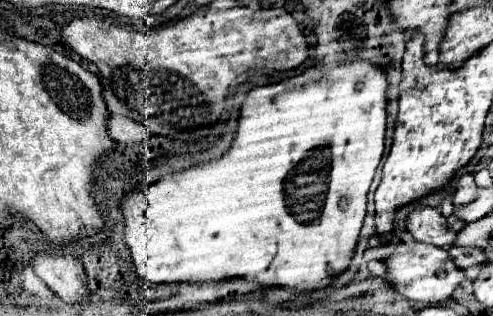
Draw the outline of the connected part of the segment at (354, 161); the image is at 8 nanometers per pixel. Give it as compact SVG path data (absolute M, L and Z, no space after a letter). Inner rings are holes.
M354 61L354 63L346 63L346 65L338 65L334 69L330 69L324 79L320 83L310 83L302 89L292 89L286 91L284 95L276 97L272 103L254 103L254 101L246 101L238 119L238 131L236 137L232 141L230 151L212 163L204 163L198 165L194 169L186 169L182 173L174 173L174 175L166 175L160 183L150 185L146 191L142 193L130 193L126 195L124 203L122 203L122 213L124 213L124 241L132 253L134 265L138 269L138 273L148 279L154 285L162 285L162 283L206 283L206 281L228 281L228 279L246 279L246 281L254 281L260 287L284 287L284 289L292 289L294 295L298 293L310 293L310 291L320 291L324 287L328 287L332 283L332 279L336 279L338 275L342 275L348 267L350 261L356 253L356 245L360 241L360 229L364 225L364 217L366 217L366 195L372 183L372 177L376 173L376 167L382 159L384 153L384 131L386 131L386 91L388 91L388 81L386 81L386 73L366 61ZM320 149L328 149L330 151L330 173L328 173L328 183L326 183L326 193L324 199L314 199L314 207L288 207L288 199L286 199L286 177L288 173L302 163L304 159L308 159L314 151Z

